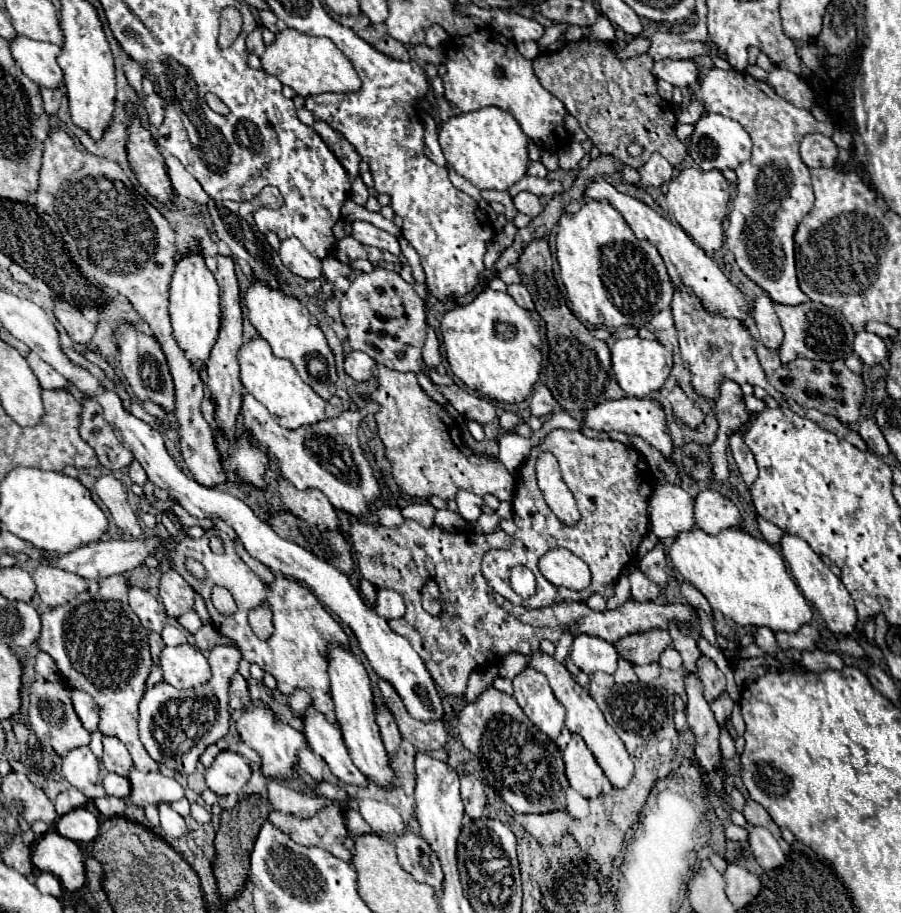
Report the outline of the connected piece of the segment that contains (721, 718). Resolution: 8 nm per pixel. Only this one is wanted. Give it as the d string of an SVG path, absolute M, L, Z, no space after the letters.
M723 694L719 700L715 700L715 702L711 704L711 710L713 710L715 718L717 718L717 724L719 724L721 728L725 728L725 722L727 722L727 718L731 716L731 710L733 710L733 702L729 700L727 694Z

